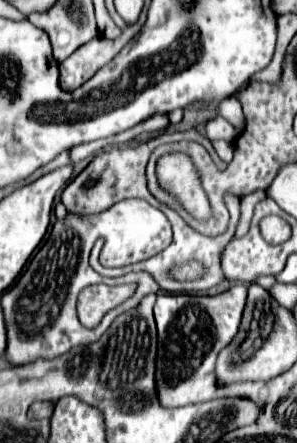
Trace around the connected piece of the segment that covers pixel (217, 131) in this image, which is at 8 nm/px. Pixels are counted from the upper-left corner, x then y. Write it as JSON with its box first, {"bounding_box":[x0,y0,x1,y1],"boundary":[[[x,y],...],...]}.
{"bounding_box":[205,116,235,141],"boundary":[[[219,116],[209,120],[205,128],[207,138],[211,141],[220,139],[232,141],[235,138],[235,128]]]}

